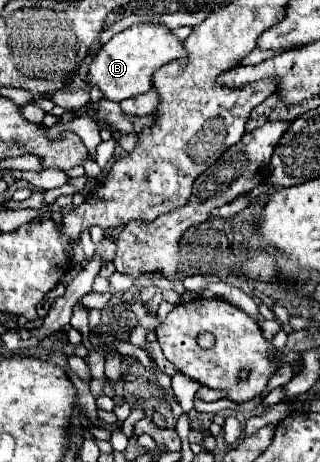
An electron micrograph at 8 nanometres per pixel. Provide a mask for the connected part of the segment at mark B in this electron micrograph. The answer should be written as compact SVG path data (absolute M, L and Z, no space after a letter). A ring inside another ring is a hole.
M138 22L132 28L116 34L106 46L100 48L88 80L92 86L98 86L102 94L112 102L122 102L124 98L144 94L152 88L152 74L170 60L186 56L182 40L172 34L162 22Z

